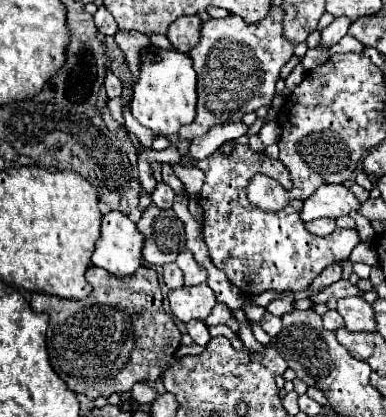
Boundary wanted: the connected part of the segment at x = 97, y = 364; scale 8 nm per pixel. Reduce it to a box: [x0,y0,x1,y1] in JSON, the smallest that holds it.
[31,267,181,399]

